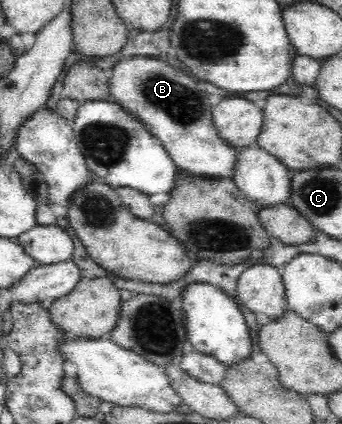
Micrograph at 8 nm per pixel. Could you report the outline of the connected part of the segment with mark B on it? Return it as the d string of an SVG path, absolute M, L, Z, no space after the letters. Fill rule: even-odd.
M134 56L112 64L109 100L134 115L150 134L156 137L178 171L188 171L210 179L233 176L239 150L218 137L212 124L212 104L206 92L196 88L183 67L174 67L163 60Z

